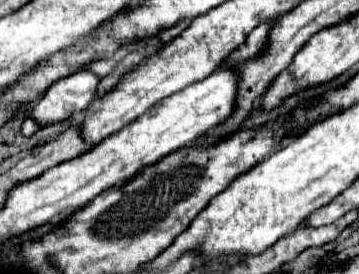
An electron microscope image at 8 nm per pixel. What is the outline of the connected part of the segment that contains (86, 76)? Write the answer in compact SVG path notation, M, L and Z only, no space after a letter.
M80 70L78 74L70 74L68 78L62 78L54 82L48 92L30 106L28 116L38 126L48 126L56 122L68 120L74 112L86 110L86 106L92 102L96 94L98 78L90 70Z

